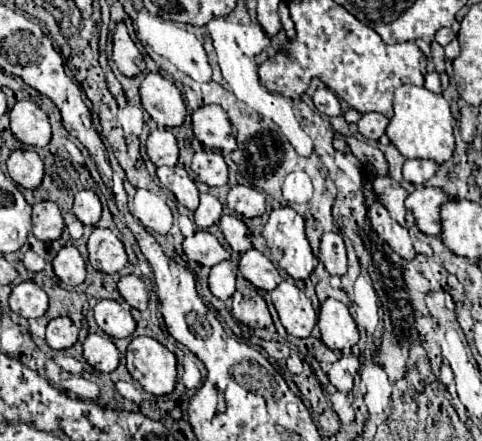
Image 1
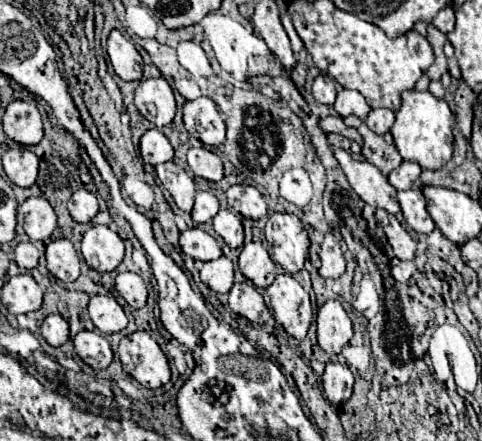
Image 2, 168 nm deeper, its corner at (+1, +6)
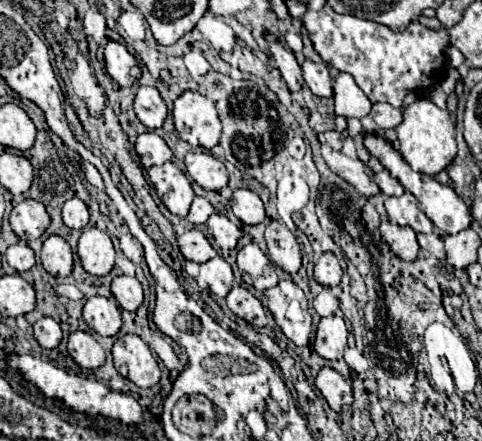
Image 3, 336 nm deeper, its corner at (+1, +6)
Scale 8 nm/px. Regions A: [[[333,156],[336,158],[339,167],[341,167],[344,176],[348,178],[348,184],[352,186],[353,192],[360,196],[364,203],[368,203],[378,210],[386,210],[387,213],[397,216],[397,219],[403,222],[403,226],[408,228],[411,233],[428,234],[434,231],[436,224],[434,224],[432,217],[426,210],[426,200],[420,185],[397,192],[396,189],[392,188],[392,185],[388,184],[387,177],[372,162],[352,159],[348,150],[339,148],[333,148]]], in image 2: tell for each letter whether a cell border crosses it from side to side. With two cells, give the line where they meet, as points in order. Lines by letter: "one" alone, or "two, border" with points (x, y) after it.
A: two, border (397, 192), (396, 199), (403, 221)

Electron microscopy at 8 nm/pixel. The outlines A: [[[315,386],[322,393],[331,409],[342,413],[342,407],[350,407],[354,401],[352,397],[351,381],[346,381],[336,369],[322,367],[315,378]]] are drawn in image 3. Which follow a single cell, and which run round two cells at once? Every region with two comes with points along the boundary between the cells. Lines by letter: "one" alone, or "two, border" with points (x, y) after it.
A: one

